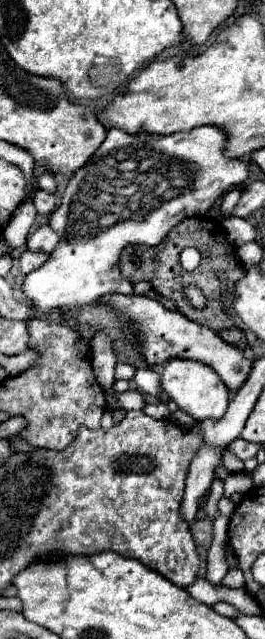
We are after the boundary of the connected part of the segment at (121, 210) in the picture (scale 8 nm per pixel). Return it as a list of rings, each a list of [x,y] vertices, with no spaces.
[[[204,125],[172,135],[110,129],[94,157],[72,175],[58,209],[50,217],[50,227],[60,235],[60,243],[50,253],[48,261],[28,273],[22,283],[22,293],[32,309],[50,313],[54,309],[88,305],[108,293],[130,295],[132,285],[122,279],[118,269],[118,257],[126,245],[158,245],[182,219],[204,215],[226,189],[248,179],[248,163],[226,157],[226,141],[226,133],[216,125]]]

